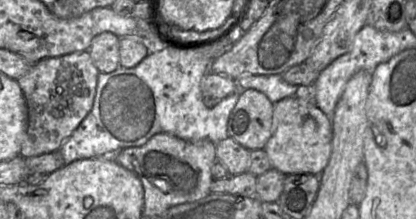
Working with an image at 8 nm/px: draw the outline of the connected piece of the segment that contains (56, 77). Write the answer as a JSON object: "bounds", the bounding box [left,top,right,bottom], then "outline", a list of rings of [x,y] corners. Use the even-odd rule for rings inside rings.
{"bounds":[17,51,98,158],"outline":[[[82,51],[44,58],[17,79],[28,110],[27,131],[20,156],[28,158],[60,149],[92,109],[98,73],[90,53]]]}

